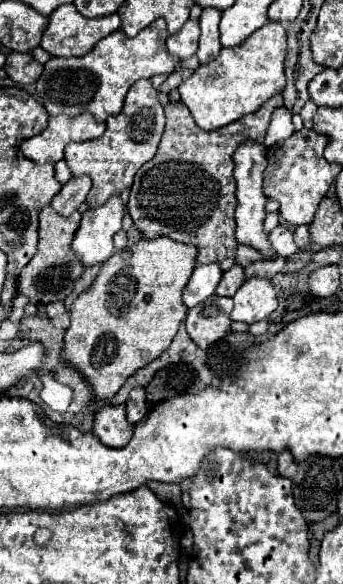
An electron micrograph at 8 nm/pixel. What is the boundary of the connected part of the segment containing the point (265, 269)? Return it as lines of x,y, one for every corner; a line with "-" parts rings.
267,258
267,260
261,260
261,262
249,264
245,268
245,278
251,278
251,276
273,278
285,268
285,264
287,264
287,258

